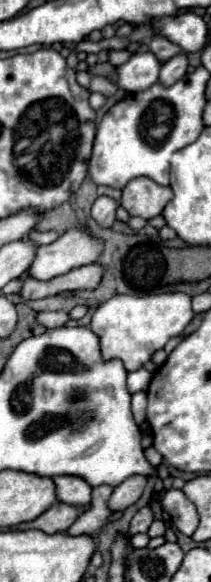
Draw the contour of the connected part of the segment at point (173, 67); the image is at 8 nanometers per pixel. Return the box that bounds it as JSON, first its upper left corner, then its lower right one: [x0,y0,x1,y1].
[160,54,188,86]

